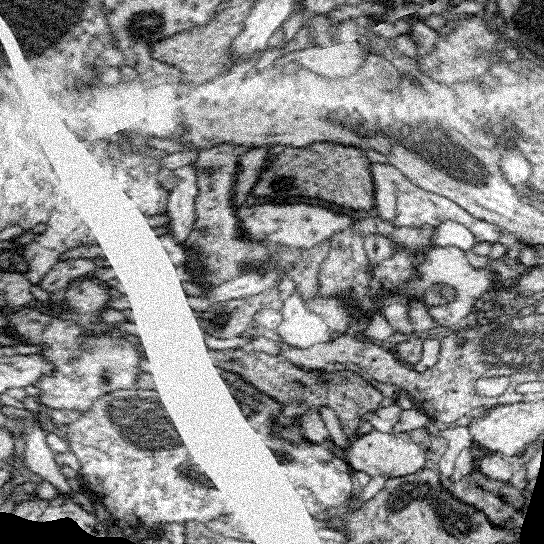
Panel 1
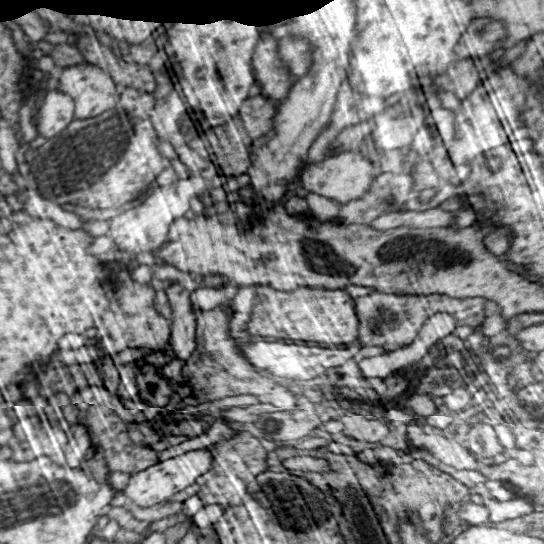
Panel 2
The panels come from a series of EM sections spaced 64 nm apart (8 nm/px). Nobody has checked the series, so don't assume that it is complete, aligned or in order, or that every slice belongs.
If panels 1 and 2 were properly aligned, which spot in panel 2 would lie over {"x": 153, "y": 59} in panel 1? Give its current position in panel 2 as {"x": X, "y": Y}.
{"x": 199, "y": 154}

